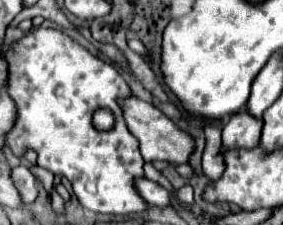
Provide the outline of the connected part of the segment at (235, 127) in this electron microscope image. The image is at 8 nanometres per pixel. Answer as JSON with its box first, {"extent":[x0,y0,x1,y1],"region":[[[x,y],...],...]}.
{"extent":[223,109,263,149],"region":[[[245,109],[233,113],[227,125],[223,127],[223,145],[229,149],[235,147],[253,149],[259,145],[261,129],[263,129],[263,121],[253,117],[251,113],[245,113]]]}

